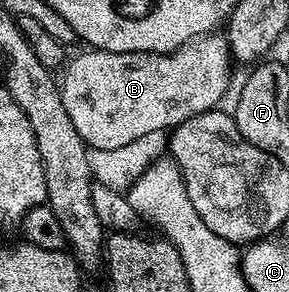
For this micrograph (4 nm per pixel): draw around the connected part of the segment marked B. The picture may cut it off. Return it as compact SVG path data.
M202 34L170 53L106 52L88 49L65 66L60 79L61 99L73 126L89 148L118 150L133 139L165 132L182 122L217 108L230 81L230 44L223 34Z

